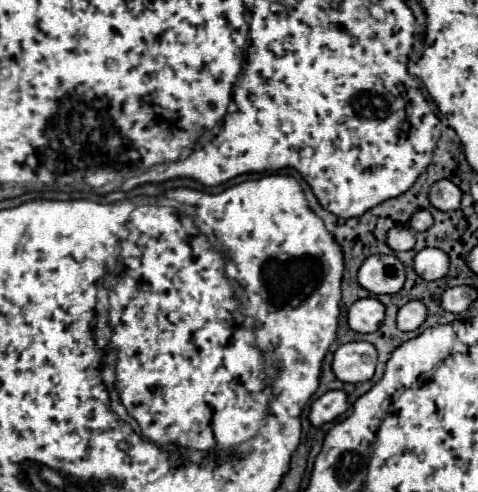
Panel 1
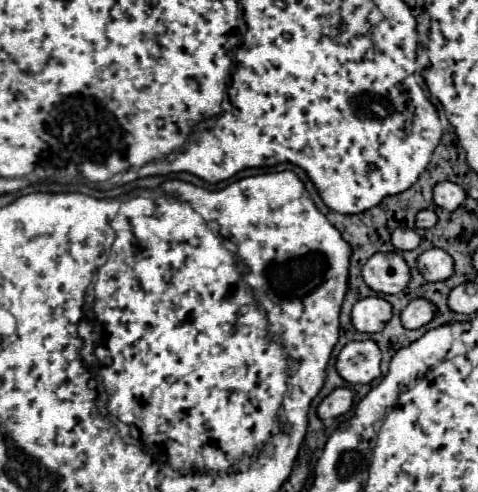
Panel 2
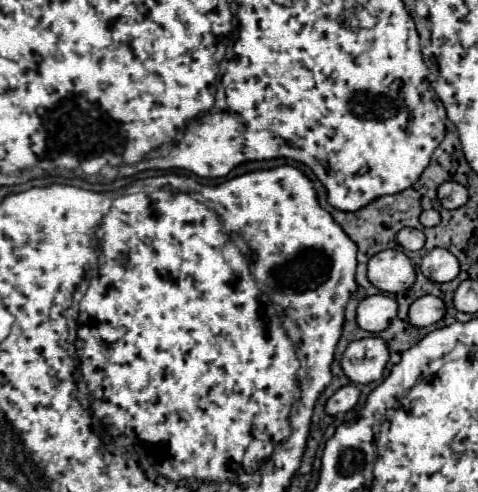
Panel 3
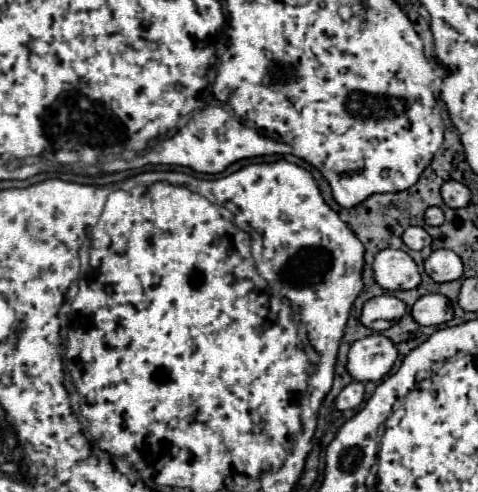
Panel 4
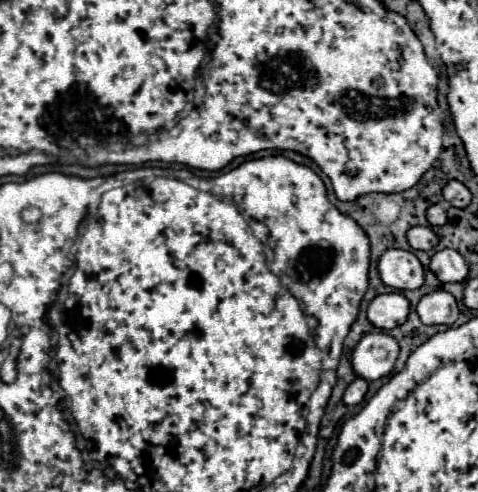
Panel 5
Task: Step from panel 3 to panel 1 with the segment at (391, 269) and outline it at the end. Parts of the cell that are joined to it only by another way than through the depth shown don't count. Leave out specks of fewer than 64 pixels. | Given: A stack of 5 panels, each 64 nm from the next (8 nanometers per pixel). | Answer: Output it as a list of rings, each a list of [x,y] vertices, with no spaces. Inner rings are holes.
[[[368,256],[358,270],[358,282],[372,294],[394,294],[404,284],[404,266],[396,256]]]

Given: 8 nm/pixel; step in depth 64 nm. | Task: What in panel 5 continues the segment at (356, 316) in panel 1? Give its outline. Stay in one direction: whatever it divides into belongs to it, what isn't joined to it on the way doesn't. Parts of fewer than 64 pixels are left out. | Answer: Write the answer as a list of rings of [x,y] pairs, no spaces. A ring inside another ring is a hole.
[[[390,292],[390,294],[376,296],[368,304],[366,316],[372,326],[380,330],[390,330],[394,326],[404,324],[404,320],[408,318],[408,312],[410,312],[408,300],[398,292]]]

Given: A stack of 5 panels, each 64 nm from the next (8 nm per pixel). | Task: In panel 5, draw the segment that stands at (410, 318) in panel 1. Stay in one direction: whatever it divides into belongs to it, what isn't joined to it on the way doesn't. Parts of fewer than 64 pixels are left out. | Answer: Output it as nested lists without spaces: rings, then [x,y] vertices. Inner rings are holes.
[[[434,290],[430,294],[426,294],[418,306],[416,312],[422,320],[422,324],[454,324],[458,320],[458,306],[452,294],[444,292],[444,290]]]

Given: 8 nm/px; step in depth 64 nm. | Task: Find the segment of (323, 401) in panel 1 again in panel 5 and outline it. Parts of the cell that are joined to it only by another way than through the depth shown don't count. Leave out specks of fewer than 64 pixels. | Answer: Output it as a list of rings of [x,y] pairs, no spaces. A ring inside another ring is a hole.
[[[356,378],[356,380],[346,388],[346,392],[344,392],[344,396],[342,396],[342,402],[344,402],[346,406],[356,406],[356,404],[362,402],[366,390],[368,390],[368,382],[366,382],[364,378]]]

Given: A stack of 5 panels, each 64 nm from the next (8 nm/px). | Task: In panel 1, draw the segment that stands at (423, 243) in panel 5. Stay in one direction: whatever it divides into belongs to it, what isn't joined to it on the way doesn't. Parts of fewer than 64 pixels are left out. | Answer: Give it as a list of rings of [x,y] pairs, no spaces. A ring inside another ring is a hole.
[[[392,228],[386,234],[386,246],[394,252],[410,250],[414,244],[416,244],[416,240],[414,240],[414,232],[410,228]]]

